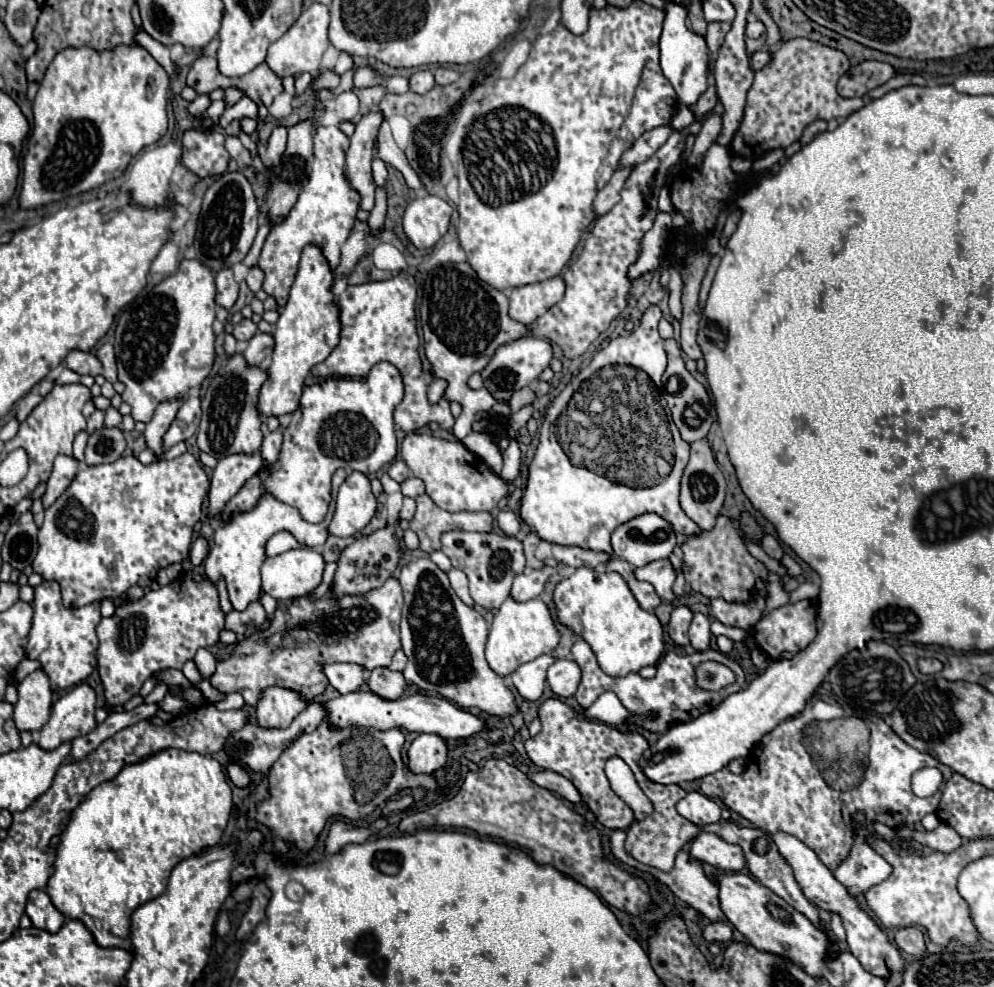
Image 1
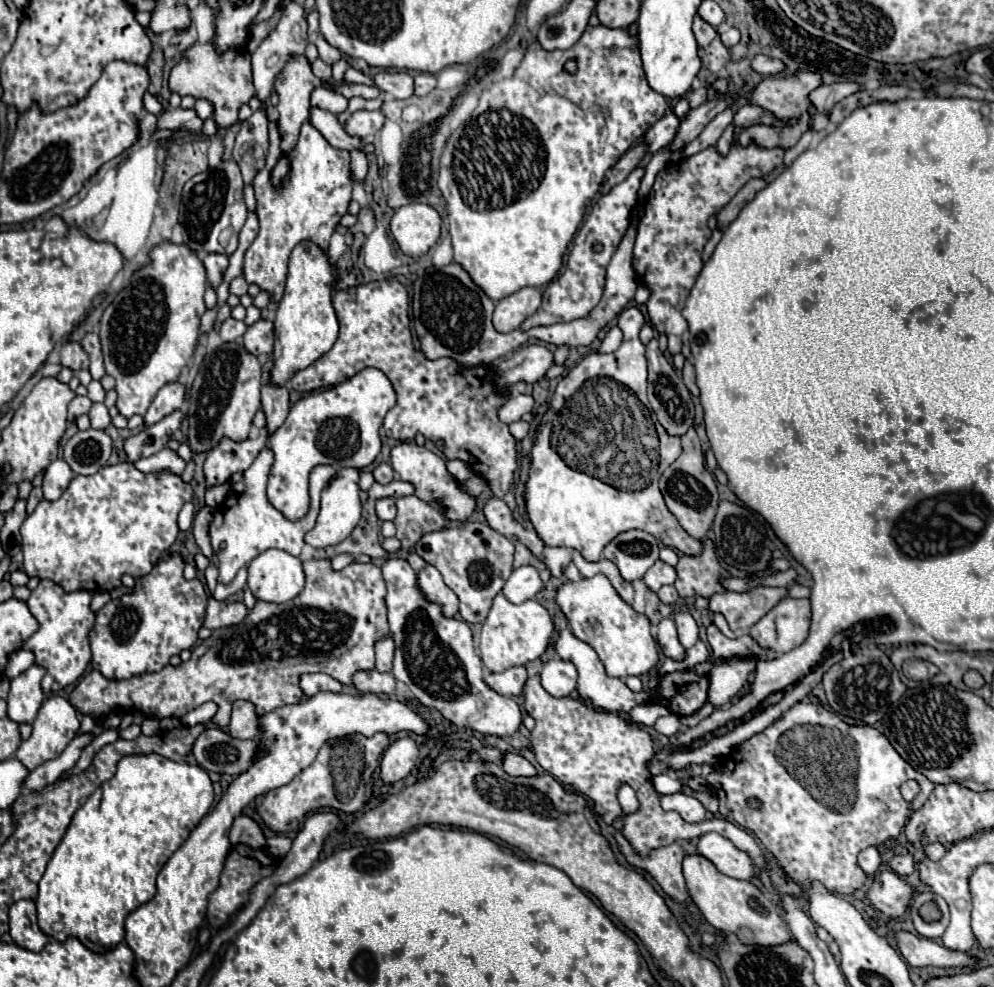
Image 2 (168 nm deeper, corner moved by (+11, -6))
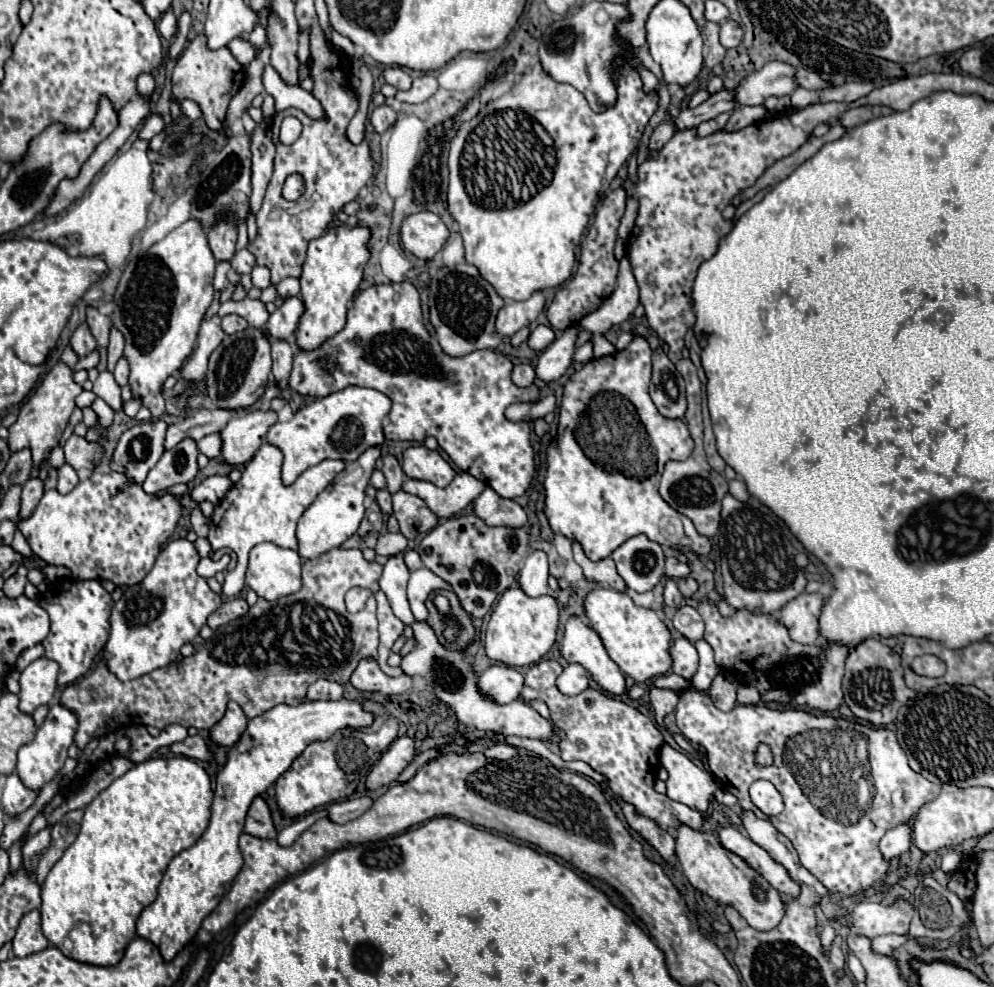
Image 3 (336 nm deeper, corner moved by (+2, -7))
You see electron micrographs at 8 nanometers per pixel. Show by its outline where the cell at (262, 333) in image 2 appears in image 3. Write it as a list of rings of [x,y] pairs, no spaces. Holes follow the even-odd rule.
[[[298,296],[286,298],[284,304],[274,314],[270,314],[266,328],[264,328],[264,334],[268,338],[288,340],[294,334],[298,318],[302,312],[304,312],[304,306],[302,306],[302,300]]]

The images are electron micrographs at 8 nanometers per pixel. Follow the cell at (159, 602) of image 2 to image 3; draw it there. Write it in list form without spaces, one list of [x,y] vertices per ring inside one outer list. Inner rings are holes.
[[[184,538],[168,542],[158,554],[150,574],[140,584],[126,588],[114,604],[104,660],[118,680],[136,680],[174,662],[180,648],[194,642],[208,616],[222,604],[220,594],[212,592],[206,580],[198,576],[198,560],[200,556],[192,542]]]

